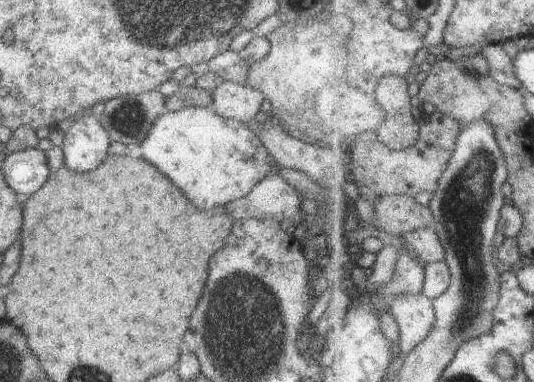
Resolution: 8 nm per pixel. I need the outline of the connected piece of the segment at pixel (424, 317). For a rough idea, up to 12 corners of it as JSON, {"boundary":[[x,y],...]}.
{"boundary":[[401,295],[392,305],[401,355],[422,344],[436,325],[434,300]]}

